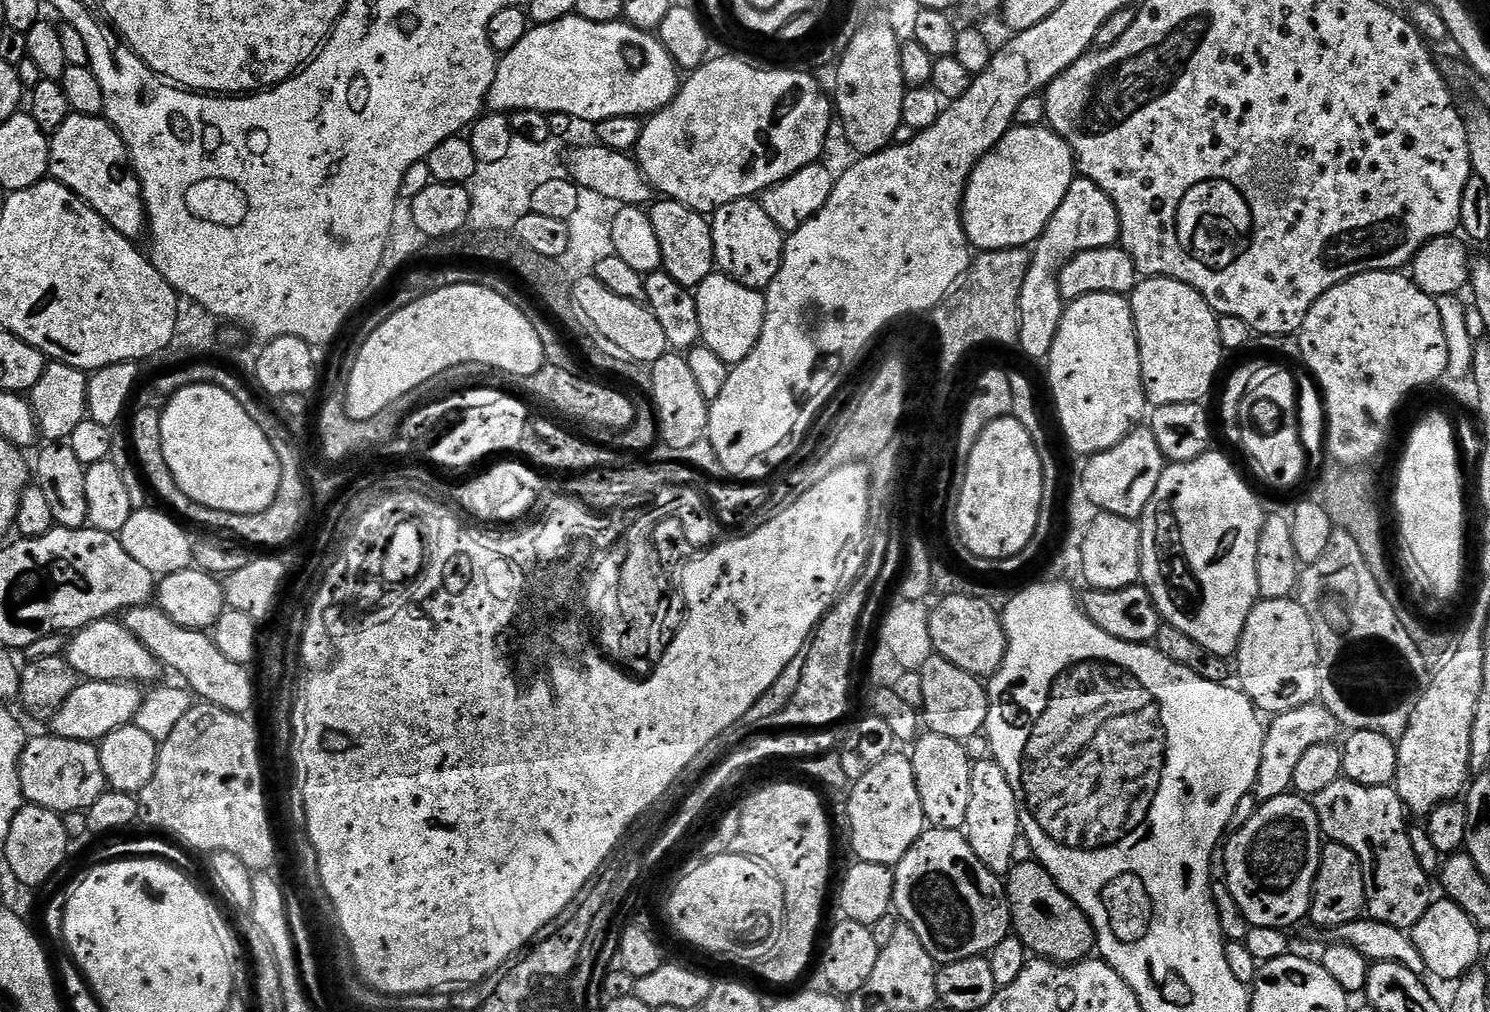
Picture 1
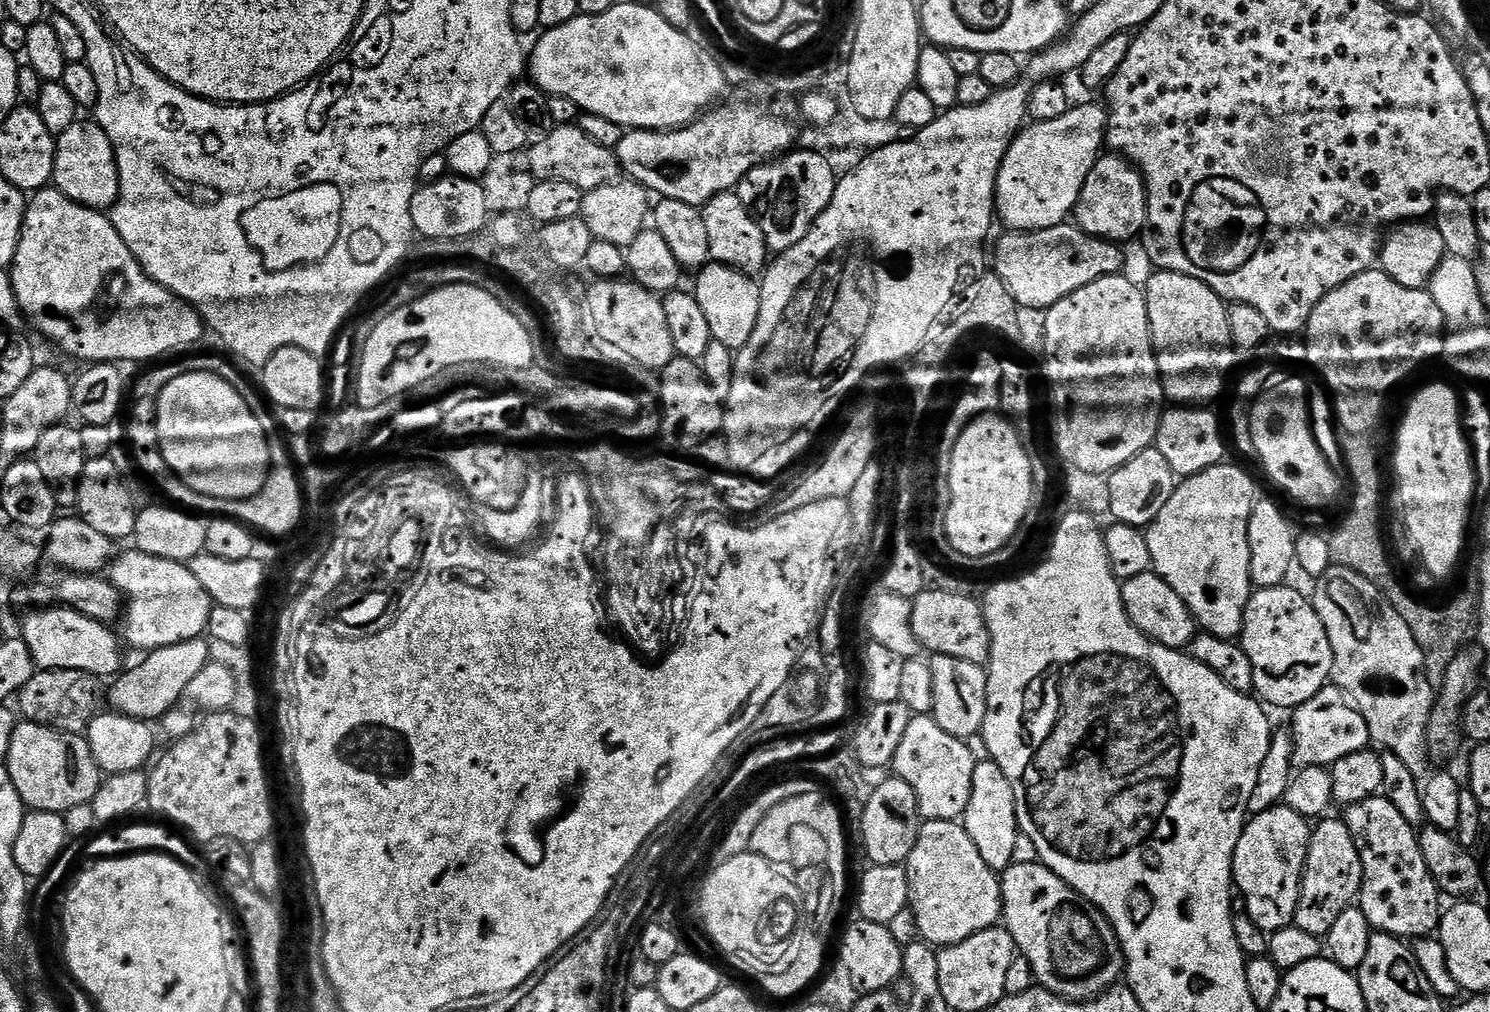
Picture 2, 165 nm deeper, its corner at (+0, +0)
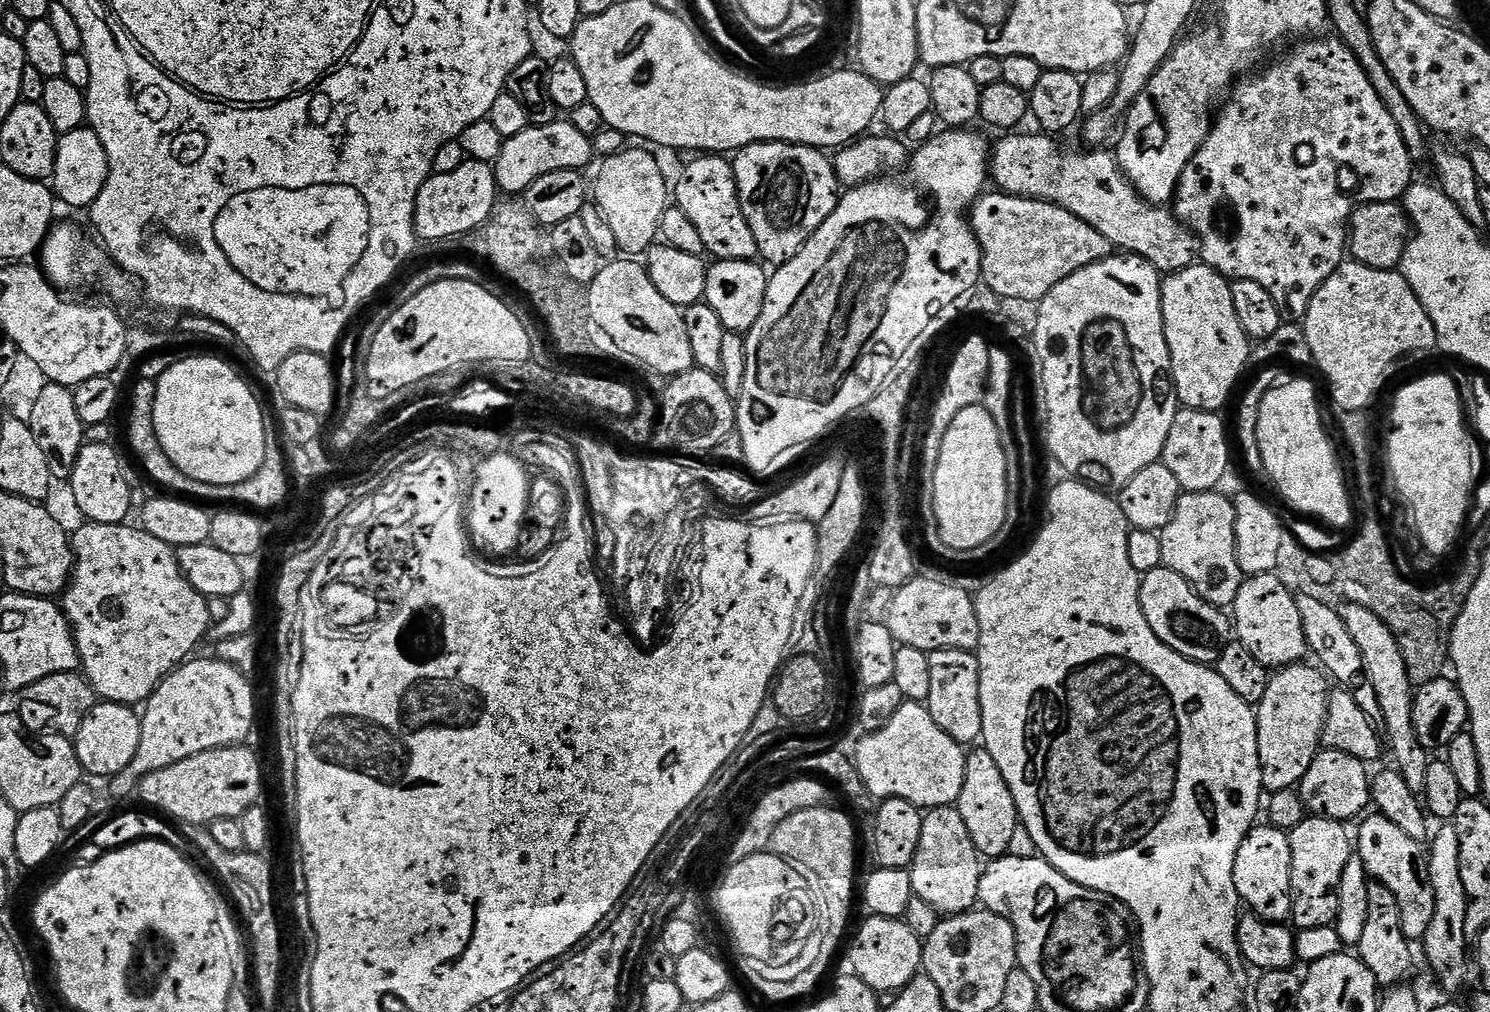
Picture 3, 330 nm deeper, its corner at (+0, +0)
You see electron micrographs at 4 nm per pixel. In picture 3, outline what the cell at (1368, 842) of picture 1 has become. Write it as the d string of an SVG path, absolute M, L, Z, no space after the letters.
M1371 815L1359 821L1360 833L1354 836L1355 851L1362 858L1369 877L1386 886L1397 899L1402 914L1402 934L1406 934L1410 942L1423 941L1426 930L1430 930L1430 922L1434 922L1434 890L1428 881L1425 849L1421 841L1410 838L1399 826L1394 826L1390 818Z

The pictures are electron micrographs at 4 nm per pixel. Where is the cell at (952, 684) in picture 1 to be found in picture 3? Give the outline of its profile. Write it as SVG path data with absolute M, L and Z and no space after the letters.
M938 650L927 653L930 666L930 692L926 707L930 718L962 746L972 746L983 737L980 701L980 658L966 650Z

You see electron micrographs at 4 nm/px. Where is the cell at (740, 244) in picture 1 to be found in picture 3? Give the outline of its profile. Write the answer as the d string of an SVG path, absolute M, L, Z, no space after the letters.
M700 154L685 166L674 180L674 204L694 222L704 243L705 253L716 260L751 260L759 257L754 230L742 214L731 163L720 154Z

